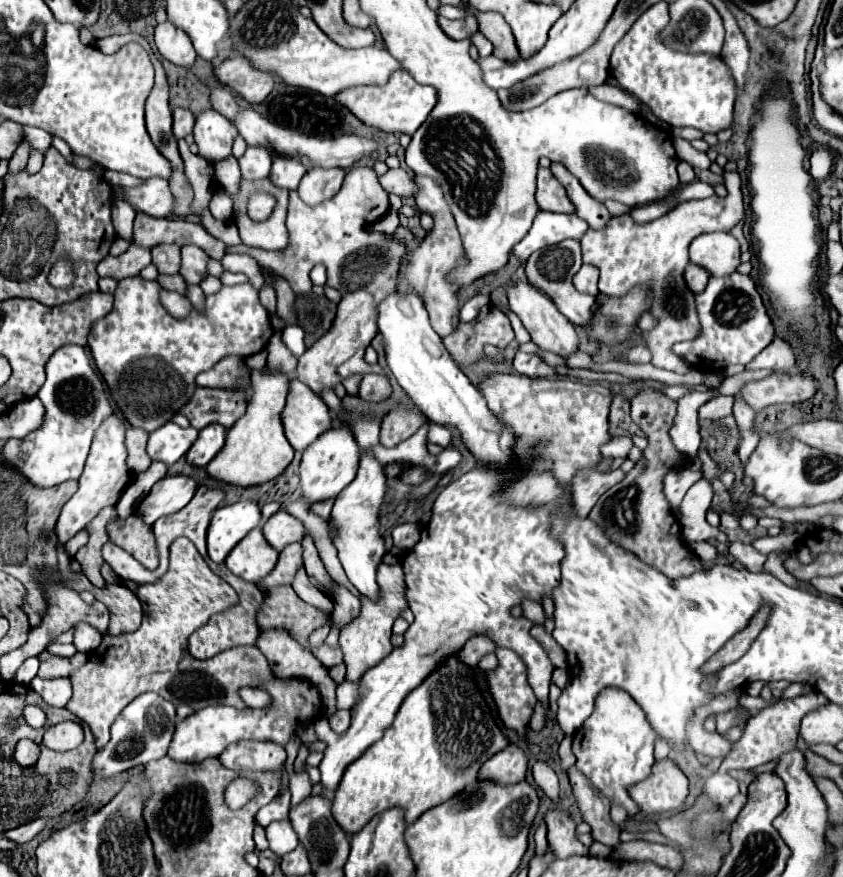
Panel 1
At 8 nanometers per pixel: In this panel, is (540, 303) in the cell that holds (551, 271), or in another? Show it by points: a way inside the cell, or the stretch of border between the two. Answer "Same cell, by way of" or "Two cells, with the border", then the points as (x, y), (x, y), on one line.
Two cells, with the border (524, 279), (538, 288), (538, 290), (544, 292), (544, 294), (547, 294), (554, 301), (558, 310), (572, 324), (575, 324), (575, 327), (578, 329)

